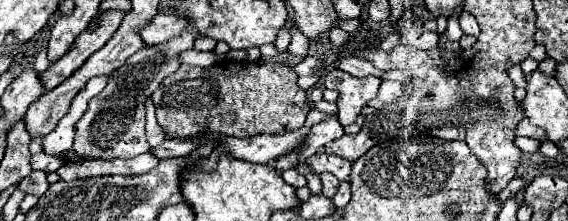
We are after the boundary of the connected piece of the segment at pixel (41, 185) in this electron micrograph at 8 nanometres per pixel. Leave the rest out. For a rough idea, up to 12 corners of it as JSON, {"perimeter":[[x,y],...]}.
{"perimeter":[[31,172],[19,190],[41,196],[47,188],[45,172]]}

